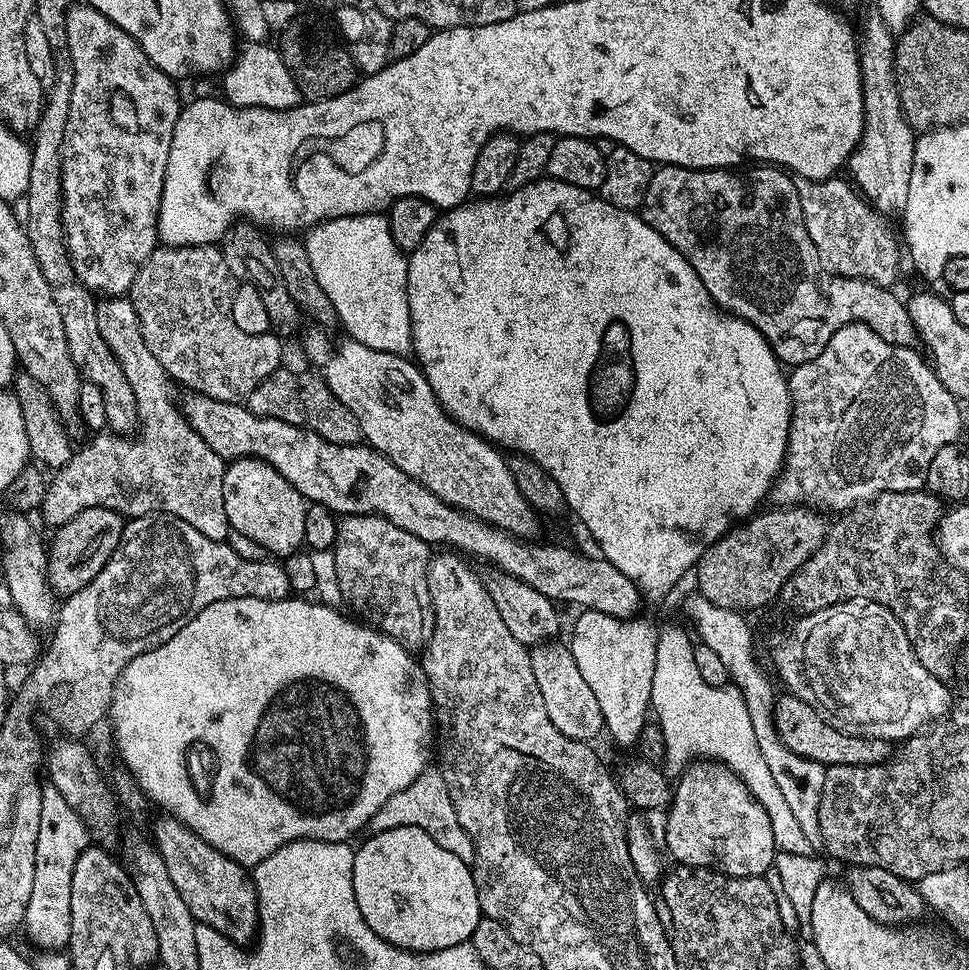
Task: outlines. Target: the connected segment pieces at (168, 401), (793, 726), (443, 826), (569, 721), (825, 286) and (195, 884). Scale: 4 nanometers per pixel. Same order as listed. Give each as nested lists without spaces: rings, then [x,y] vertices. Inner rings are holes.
[[[127,295],[101,299],[96,313],[98,330],[102,330],[102,338],[106,338],[114,358],[118,358],[118,366],[126,374],[126,382],[134,390],[138,431],[133,436],[93,435],[96,437],[89,444],[73,451],[63,468],[51,473],[42,505],[49,529],[61,528],[74,514],[82,514],[82,510],[109,508],[125,518],[165,512],[182,518],[182,522],[190,522],[206,538],[227,541],[228,519],[222,502],[226,462],[202,442],[198,430],[184,416],[178,396],[176,400],[172,393],[172,377],[162,362],[150,354],[150,346],[142,338],[142,326],[131,299]]]
[[[784,694],[775,701],[772,717],[780,740],[787,748],[794,750],[802,758],[810,758],[814,762],[831,766],[845,764],[858,766],[859,764],[882,764],[893,755],[894,748],[887,740],[880,740],[877,736],[862,736],[853,734],[837,726],[829,717],[821,714],[815,704],[807,704],[797,696]]]
[[[439,767],[425,768],[421,776],[414,778],[414,782],[406,786],[406,790],[398,790],[398,794],[390,797],[386,806],[382,806],[378,814],[374,814],[370,828],[372,832],[385,832],[398,826],[414,826],[426,830],[426,834],[430,834],[430,838],[434,838],[434,842],[438,842],[442,850],[450,850],[450,854],[458,854],[458,858],[462,858],[462,862],[469,865],[476,858],[474,842],[470,834],[462,830],[462,822],[458,822],[458,814],[454,814],[454,802],[450,802],[450,790],[442,778]]]
[[[545,642],[531,649],[534,678],[538,682],[538,690],[542,690],[542,702],[546,702],[546,714],[550,714],[550,722],[566,734],[571,740],[585,742],[595,741],[596,735],[604,732],[604,711],[598,706],[594,693],[582,678],[578,665],[571,656],[568,646]]]
[[[666,164],[657,167],[650,178],[650,186],[646,190],[646,198],[642,205],[642,215],[645,222],[658,234],[662,234],[667,240],[676,247],[690,262],[690,266],[702,278],[702,286],[712,295],[712,301],[719,304],[723,311],[740,317],[741,320],[750,322],[766,338],[766,342],[774,350],[774,354],[779,358],[781,365],[795,366],[810,362],[834,338],[838,330],[847,324],[865,324],[868,328],[875,330],[878,338],[883,341],[900,347],[913,347],[917,341],[916,327],[913,325],[909,316],[905,301],[901,300],[894,294],[893,289],[878,286],[876,283],[870,283],[868,280],[859,280],[853,276],[837,276],[831,272],[822,262],[814,242],[810,242],[810,234],[806,230],[804,221],[804,211],[800,195],[796,189],[796,181],[787,171],[781,170],[776,166],[756,166],[752,173],[749,174],[748,180],[743,180],[739,176],[739,171],[725,170],[722,168],[679,168],[673,164]]]
[[[164,814],[161,817],[150,828],[156,839],[152,839],[154,847],[162,856],[162,861],[166,862],[167,873],[196,923],[218,930],[218,934],[230,938],[235,944],[251,945],[258,936],[260,907],[256,904],[256,888],[252,884],[249,869],[214,850],[210,842],[190,831],[175,816]]]

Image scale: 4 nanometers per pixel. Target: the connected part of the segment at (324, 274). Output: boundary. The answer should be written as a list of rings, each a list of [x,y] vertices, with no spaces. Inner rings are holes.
[[[367,212],[361,216],[343,216],[326,220],[307,233],[304,240],[306,254],[310,254],[310,266],[326,290],[326,298],[334,302],[339,327],[344,327],[349,337],[370,350],[407,357],[412,352],[412,323],[408,305],[408,259],[391,236],[387,215]]]

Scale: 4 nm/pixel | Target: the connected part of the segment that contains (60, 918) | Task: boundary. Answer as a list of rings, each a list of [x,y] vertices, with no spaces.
[[[45,787],[42,791],[42,822],[38,826],[38,846],[36,847],[36,857],[34,858],[34,890],[30,890],[30,906],[26,906],[26,914],[24,915],[24,923],[22,925],[23,931],[28,931],[28,936],[37,945],[40,950],[64,950],[67,949],[70,942],[70,886],[74,878],[74,866],[78,862],[78,858],[86,849],[90,847],[90,833],[87,825],[84,823],[82,817],[76,812],[72,806],[62,798],[62,794],[54,787]]]

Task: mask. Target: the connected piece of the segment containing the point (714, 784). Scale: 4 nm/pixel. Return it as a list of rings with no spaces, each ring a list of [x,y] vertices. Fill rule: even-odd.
[[[711,758],[697,759],[675,781],[666,811],[668,821],[663,847],[666,852],[668,848],[677,865],[685,864],[691,868],[710,868],[715,865],[725,876],[764,876],[767,868],[769,871],[775,865],[778,849],[770,827],[770,818],[766,818],[766,810],[762,810],[762,806],[741,782],[740,777],[725,764]]]

